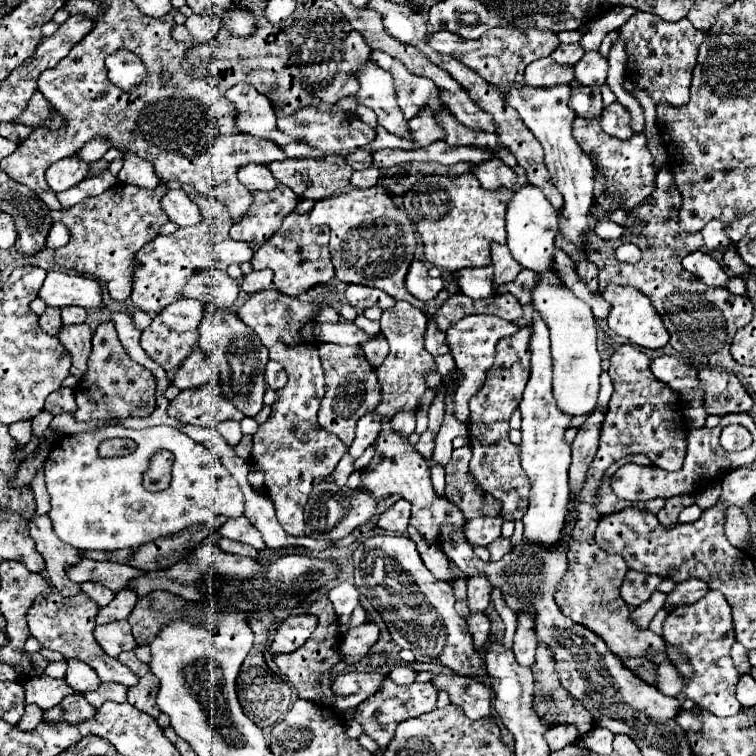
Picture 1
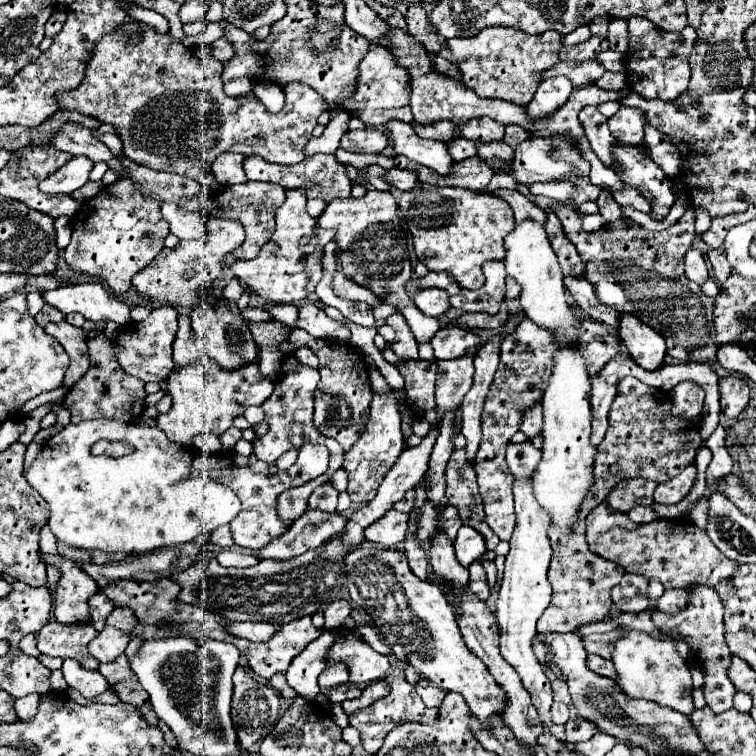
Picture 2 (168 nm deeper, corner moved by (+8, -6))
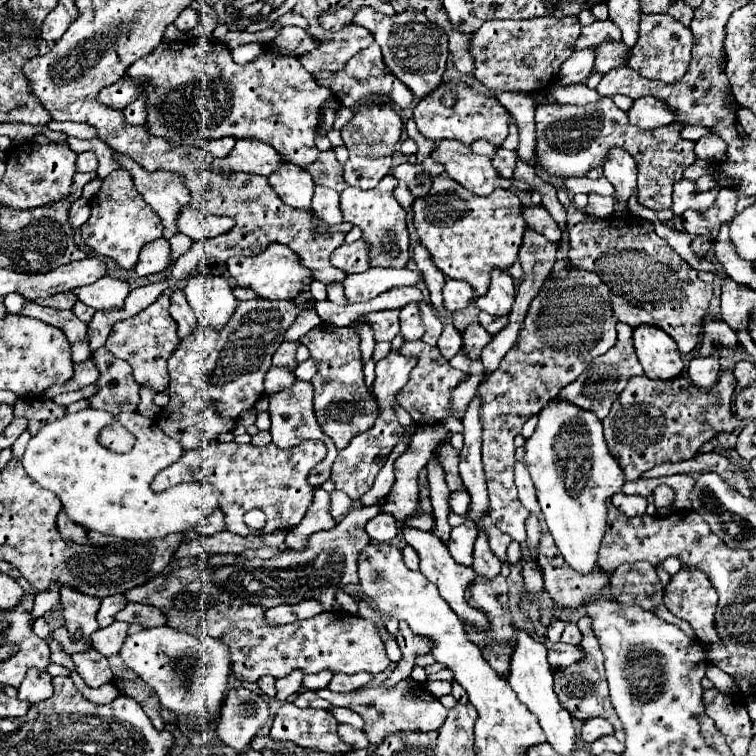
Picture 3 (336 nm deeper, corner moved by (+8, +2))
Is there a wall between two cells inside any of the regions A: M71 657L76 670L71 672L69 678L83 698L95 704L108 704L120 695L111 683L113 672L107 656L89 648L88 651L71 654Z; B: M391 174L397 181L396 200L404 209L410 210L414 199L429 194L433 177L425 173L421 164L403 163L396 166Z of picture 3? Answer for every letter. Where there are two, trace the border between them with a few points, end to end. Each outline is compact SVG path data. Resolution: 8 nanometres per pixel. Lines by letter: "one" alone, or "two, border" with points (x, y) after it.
A: two, border (75, 672), (91, 687), (97, 687), (107, 682), (110, 683)
B: one

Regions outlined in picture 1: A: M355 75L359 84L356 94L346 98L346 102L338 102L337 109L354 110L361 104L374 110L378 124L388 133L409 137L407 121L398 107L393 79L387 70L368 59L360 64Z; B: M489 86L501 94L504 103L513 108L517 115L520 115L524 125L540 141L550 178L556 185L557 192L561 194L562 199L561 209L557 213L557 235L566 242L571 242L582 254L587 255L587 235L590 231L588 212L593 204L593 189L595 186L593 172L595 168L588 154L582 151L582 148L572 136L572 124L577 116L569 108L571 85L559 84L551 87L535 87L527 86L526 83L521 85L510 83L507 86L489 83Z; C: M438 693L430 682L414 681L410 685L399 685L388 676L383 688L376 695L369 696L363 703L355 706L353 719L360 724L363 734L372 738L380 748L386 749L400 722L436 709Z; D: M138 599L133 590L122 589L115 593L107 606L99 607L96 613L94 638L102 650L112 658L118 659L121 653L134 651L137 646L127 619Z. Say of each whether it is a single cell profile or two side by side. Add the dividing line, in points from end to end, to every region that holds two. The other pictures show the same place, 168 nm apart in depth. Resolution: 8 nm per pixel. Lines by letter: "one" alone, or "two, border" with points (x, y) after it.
A: one
B: one
C: one
D: two, border (126, 620), (119, 619), (97, 625)

